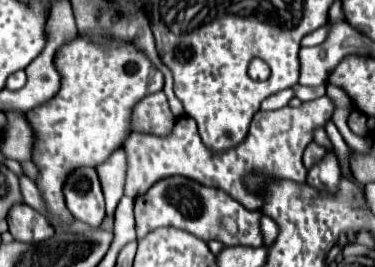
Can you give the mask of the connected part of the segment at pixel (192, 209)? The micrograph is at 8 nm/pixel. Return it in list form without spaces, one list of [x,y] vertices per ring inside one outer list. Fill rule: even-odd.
[[[171,176],[165,180],[159,180],[147,194],[135,198],[135,222],[137,222],[137,240],[145,238],[151,230],[157,228],[177,228],[185,230],[203,242],[219,240],[225,246],[263,246],[263,234],[261,234],[261,212],[259,210],[247,210],[239,202],[235,202],[227,192],[219,188],[207,188],[195,180],[183,178],[183,176]],[[229,216],[237,222],[237,232],[229,234],[223,226],[223,218]]]

